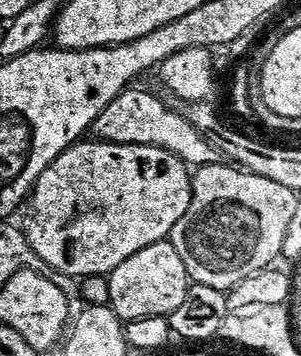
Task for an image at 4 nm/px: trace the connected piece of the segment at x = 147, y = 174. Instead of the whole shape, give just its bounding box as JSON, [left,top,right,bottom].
[24,141,194,277]

